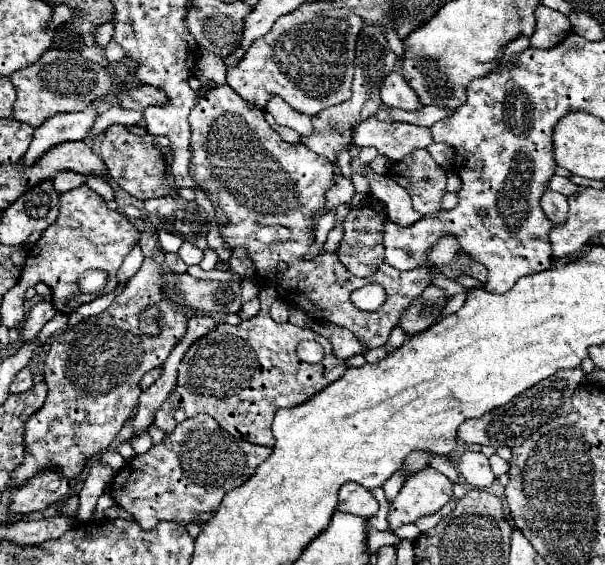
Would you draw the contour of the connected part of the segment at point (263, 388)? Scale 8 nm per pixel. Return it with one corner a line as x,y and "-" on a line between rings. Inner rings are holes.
260,288
262,310
258,316
240,322
238,326
218,324
208,336
202,336
188,348
184,360
180,360
178,382
172,396
156,412
154,426
162,432
174,432
174,426
192,418
196,414
212,416
226,432
234,438
274,446
274,436
270,430
274,412
278,408
292,408
338,380
346,370
346,360
336,360
332,356
332,346
324,336
308,330
296,328
294,324
274,322
270,316
270,306
278,296
274,288
-
302,340
316,340
324,349
324,360
318,364
302,362
296,356
296,346

